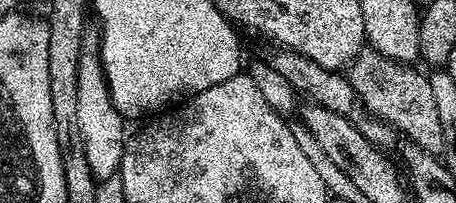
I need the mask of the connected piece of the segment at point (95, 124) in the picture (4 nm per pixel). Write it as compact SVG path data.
M85 48L81 51L78 64L79 130L82 133L82 148L86 152L87 164L91 166L94 179L109 178L121 169L121 157L125 151L127 133L126 119L114 108L109 95L109 85L105 79L105 69L101 66L101 56L96 49Z

